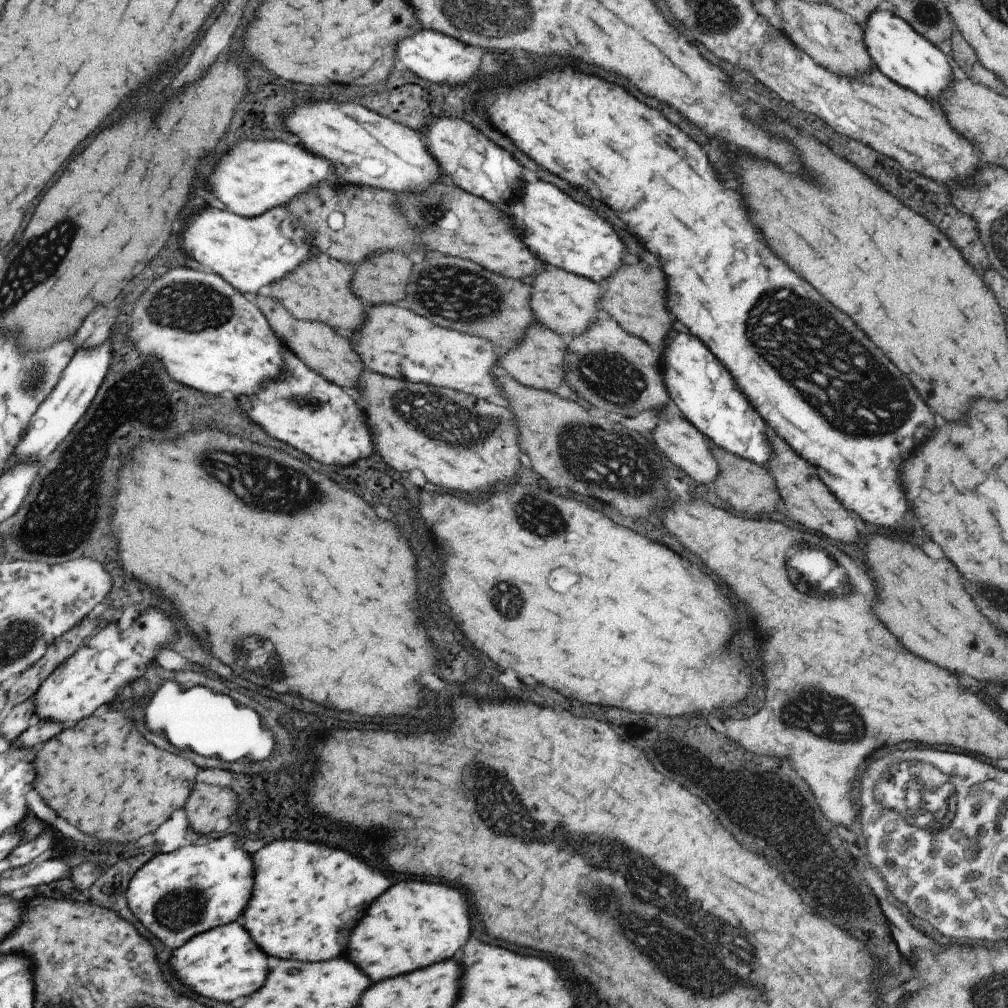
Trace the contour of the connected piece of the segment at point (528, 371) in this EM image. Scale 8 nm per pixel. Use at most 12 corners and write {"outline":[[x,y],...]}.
{"outline":[[533,322],[497,369],[553,393],[564,379],[565,338]]}

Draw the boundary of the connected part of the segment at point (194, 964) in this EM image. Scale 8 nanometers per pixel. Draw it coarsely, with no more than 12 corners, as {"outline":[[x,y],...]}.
{"outline":[[237,922],[170,956],[179,982],[219,1002],[247,998],[267,956]]}

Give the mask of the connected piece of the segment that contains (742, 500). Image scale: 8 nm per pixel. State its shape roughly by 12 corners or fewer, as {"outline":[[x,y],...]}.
{"outline":[[710,441],[715,494],[735,512],[763,516],[781,498],[765,466]]}

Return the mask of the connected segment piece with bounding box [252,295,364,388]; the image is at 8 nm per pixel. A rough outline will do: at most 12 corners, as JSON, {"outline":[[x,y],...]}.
{"outline":[[272,297],[252,300],[308,370],[355,388],[364,366],[349,340],[295,319]]}

